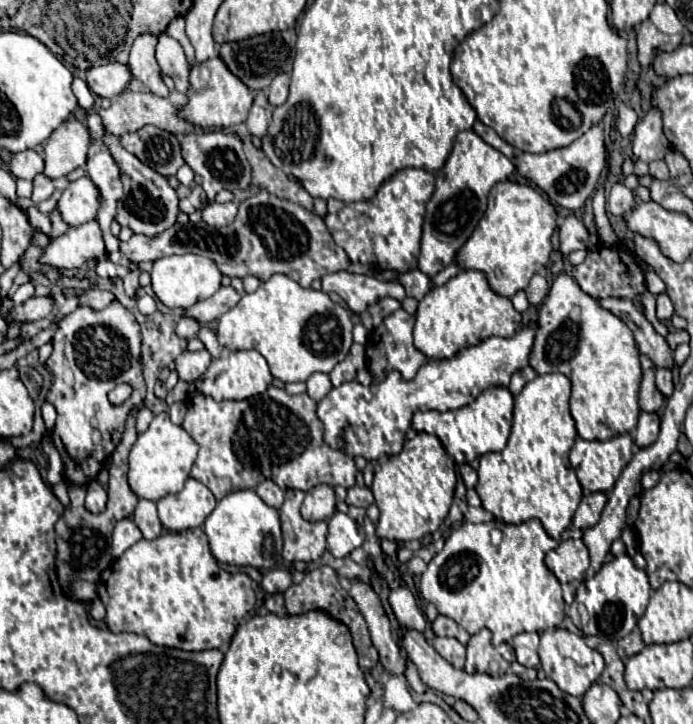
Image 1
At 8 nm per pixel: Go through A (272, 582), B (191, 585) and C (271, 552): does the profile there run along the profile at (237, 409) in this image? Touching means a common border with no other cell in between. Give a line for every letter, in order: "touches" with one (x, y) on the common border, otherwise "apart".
A: apart
B: apart
C: touches (236, 490)

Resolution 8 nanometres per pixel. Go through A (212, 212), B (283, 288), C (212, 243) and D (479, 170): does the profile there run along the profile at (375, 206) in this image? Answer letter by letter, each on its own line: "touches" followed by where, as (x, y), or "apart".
A: apart
B: apart
C: touches (334, 240)
D: touches (423, 219)

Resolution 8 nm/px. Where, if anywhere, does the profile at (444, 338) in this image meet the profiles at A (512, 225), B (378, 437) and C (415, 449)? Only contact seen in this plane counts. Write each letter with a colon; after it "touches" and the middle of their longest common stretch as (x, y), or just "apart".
A: touches (488, 281)
B: touches (475, 344)
C: apart

